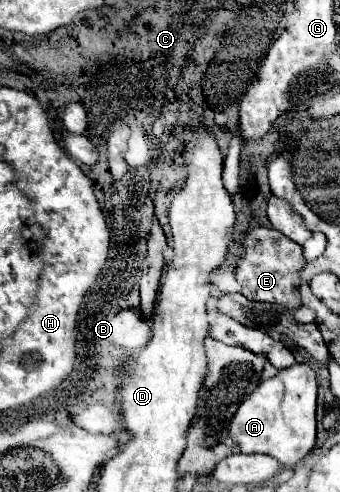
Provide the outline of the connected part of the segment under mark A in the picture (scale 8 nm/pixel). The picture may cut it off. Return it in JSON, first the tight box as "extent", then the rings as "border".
{"extent":[228,364,316,466],"border":[[[294,364],[292,368],[280,370],[274,378],[260,382],[258,388],[244,398],[228,428],[230,440],[242,454],[268,454],[284,466],[298,464],[316,444],[316,372],[308,364]]]}

